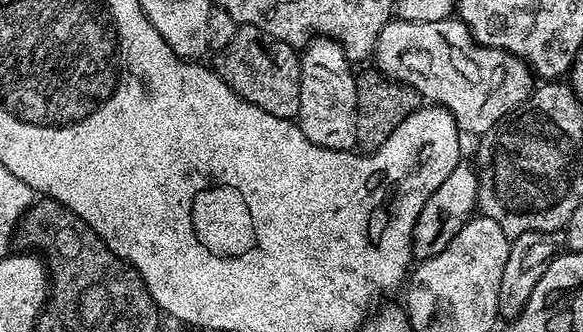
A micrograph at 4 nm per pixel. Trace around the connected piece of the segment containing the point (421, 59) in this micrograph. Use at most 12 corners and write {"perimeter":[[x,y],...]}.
{"perimeter":[[457,18],[391,19],[372,60],[492,130],[529,98],[525,60],[485,48]]}

